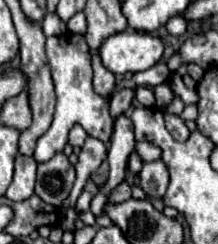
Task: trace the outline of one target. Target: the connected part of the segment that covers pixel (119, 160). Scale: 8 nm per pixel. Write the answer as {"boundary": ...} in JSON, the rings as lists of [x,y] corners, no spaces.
{"boundary":[[[126,116],[116,118],[114,134],[112,134],[112,144],[110,144],[110,150],[108,150],[110,178],[100,188],[99,193],[93,198],[90,205],[90,211],[96,217],[102,213],[102,208],[111,190],[124,182],[124,178],[126,178],[126,164],[128,164],[128,158],[130,158],[130,154],[134,150],[134,144],[136,144],[136,140],[134,140],[132,120],[126,118]]]}

